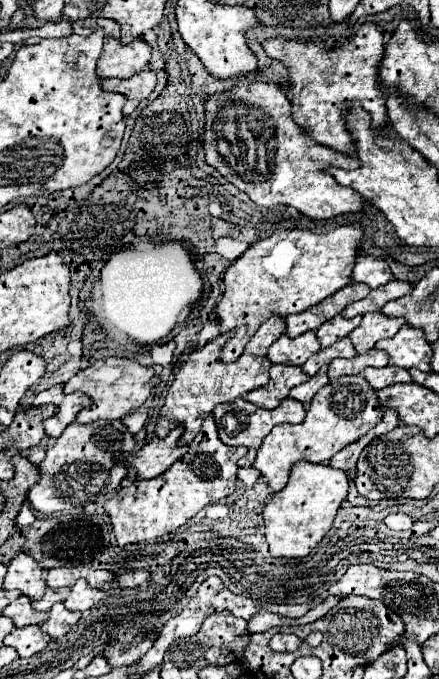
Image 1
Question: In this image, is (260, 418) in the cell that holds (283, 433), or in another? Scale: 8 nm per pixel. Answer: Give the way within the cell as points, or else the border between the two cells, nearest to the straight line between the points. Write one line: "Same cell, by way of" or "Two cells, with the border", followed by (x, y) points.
Two cells, with the border (252, 467), (258, 453), (258, 448), (262, 445), (264, 438), (272, 431), (272, 428), (278, 424), (299, 424), (303, 422), (307, 412), (306, 406)

